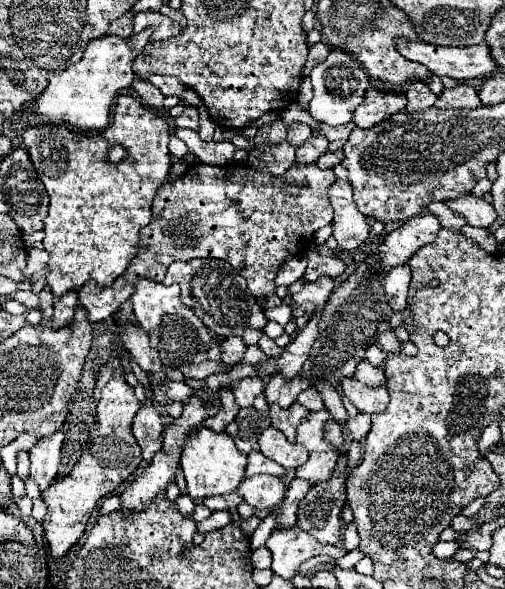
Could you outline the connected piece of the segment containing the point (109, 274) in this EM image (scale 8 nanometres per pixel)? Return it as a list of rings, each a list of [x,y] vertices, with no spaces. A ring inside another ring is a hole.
[[[120,95],[116,99],[116,107],[114,107],[114,115],[108,127],[104,127],[100,133],[74,133],[68,131],[66,127],[58,127],[58,125],[48,125],[48,127],[30,127],[28,131],[24,131],[22,135],[24,145],[30,153],[30,159],[36,167],[36,171],[40,173],[40,179],[48,191],[50,197],[50,205],[48,205],[48,215],[44,219],[44,249],[50,253],[50,261],[48,261],[48,273],[46,273],[46,285],[52,289],[54,297],[62,297],[66,291],[72,289],[80,289],[86,281],[96,281],[98,287],[108,287],[114,283],[114,279],[118,275],[122,275],[122,271],[128,267],[128,261],[132,259],[132,255],[136,253],[136,243],[138,243],[138,233],[140,229],[150,221],[150,207],[152,207],[152,199],[156,195],[156,191],[168,181],[168,173],[170,173],[170,153],[168,153],[168,139],[170,139],[170,127],[168,123],[162,119],[162,115],[158,111],[152,111],[150,107],[142,105],[136,97],[132,95]],[[114,151],[120,151],[120,155],[114,155]]]

